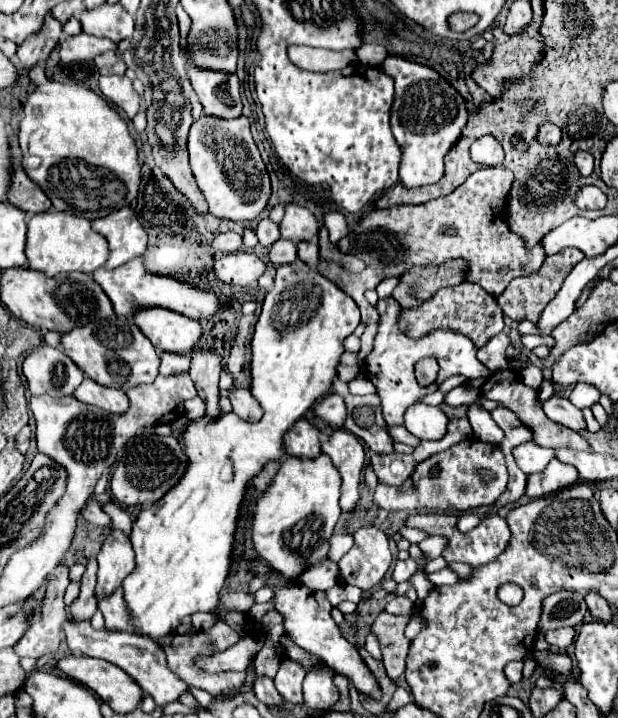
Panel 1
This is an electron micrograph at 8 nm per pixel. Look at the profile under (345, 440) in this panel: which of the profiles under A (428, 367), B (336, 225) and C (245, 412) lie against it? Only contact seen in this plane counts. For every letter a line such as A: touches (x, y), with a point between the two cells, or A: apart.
A: apart
B: apart
C: apart

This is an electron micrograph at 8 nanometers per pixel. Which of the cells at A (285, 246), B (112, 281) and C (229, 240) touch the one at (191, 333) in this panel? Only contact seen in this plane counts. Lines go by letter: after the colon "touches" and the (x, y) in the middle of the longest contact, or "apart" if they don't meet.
A: apart
B: touches (168, 310)
C: apart

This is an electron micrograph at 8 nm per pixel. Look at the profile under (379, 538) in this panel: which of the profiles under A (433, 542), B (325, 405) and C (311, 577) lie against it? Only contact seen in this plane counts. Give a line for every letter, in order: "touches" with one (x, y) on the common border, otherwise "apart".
A: apart
B: apart
C: touches (339, 571)

